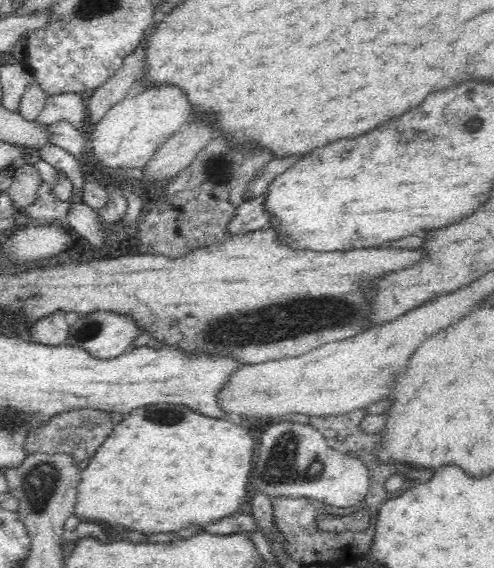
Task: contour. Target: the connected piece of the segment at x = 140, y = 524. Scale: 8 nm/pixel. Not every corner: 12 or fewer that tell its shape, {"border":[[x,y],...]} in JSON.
{"border":[[174,404],[124,415],[73,515],[170,533],[244,503],[256,439]]}

